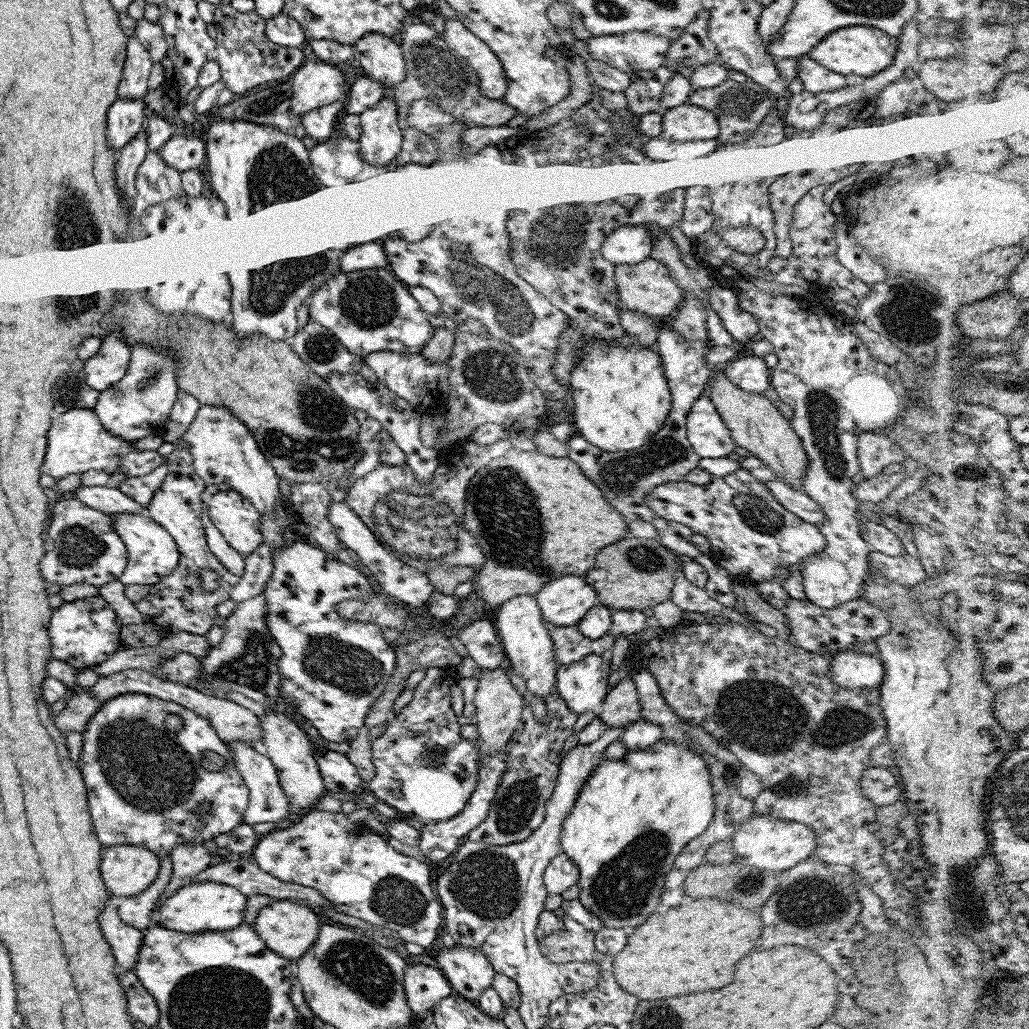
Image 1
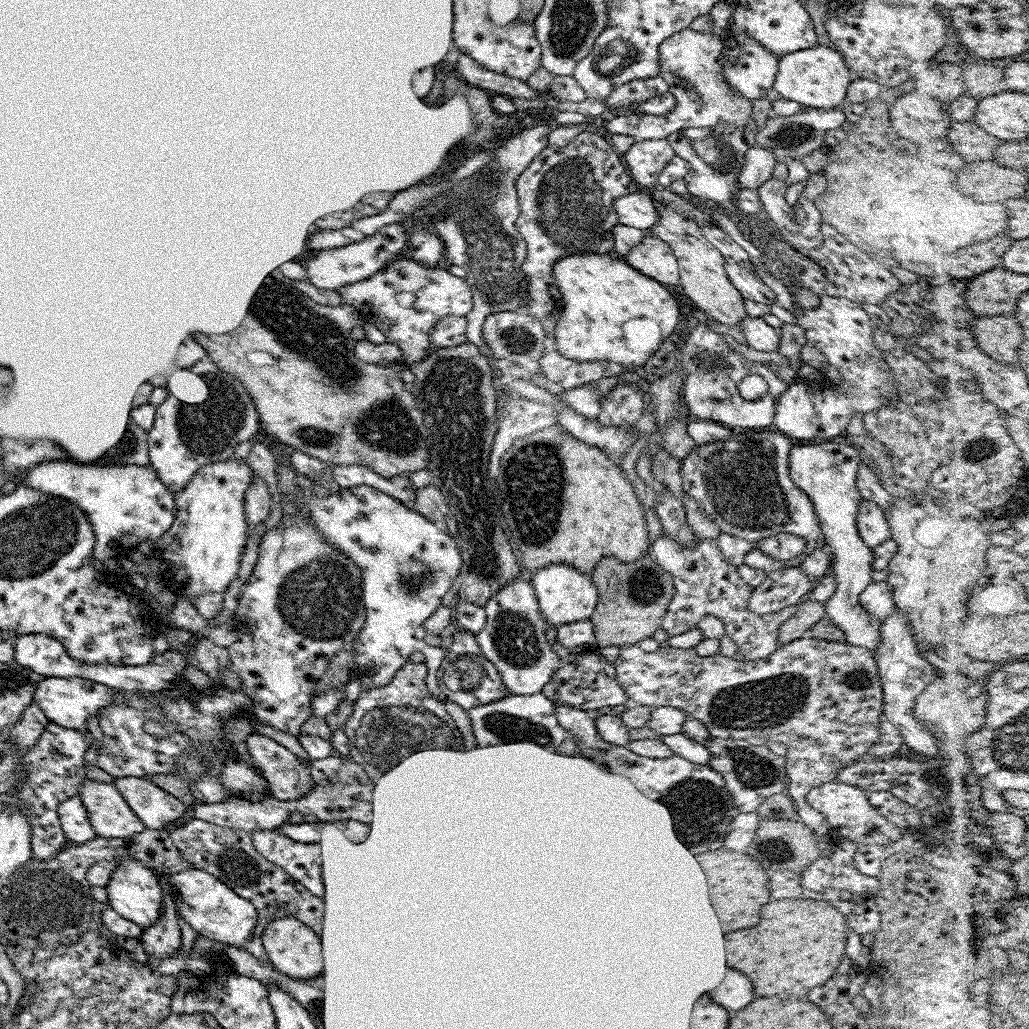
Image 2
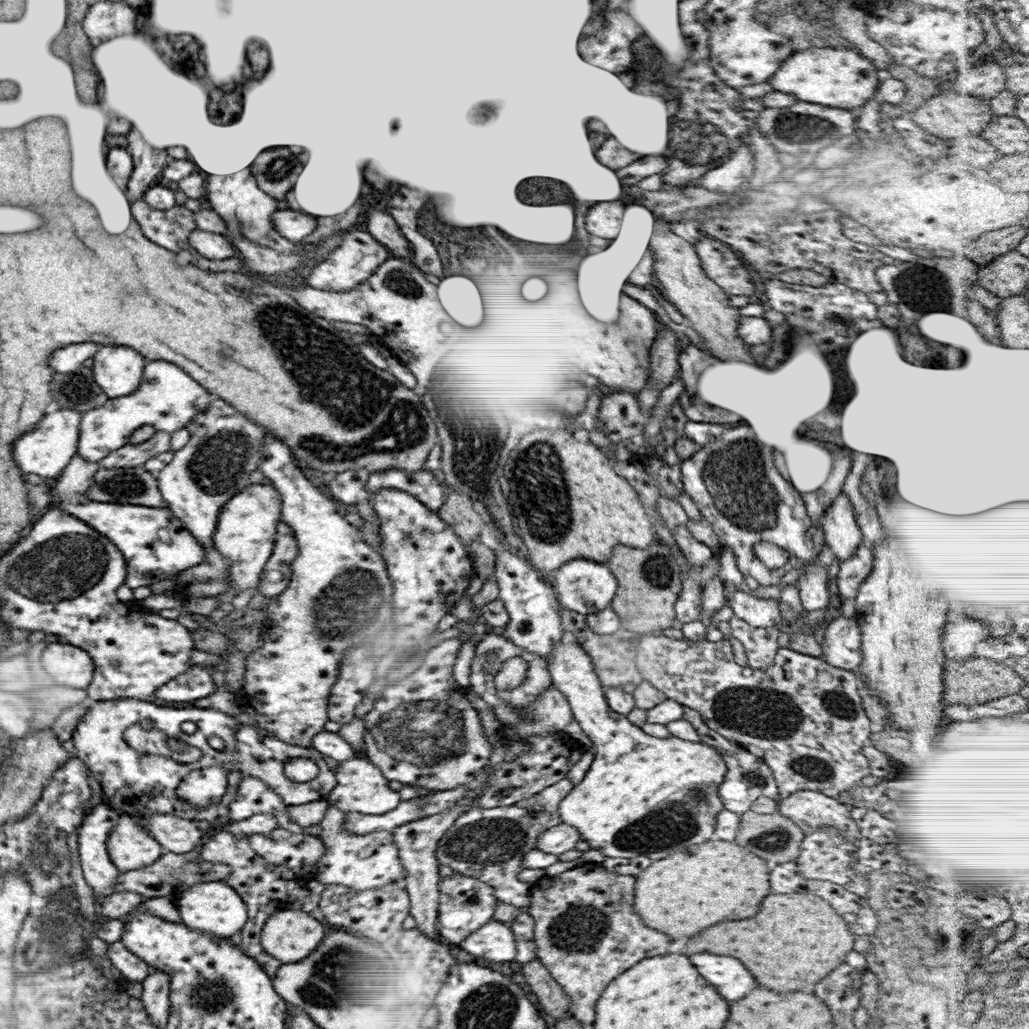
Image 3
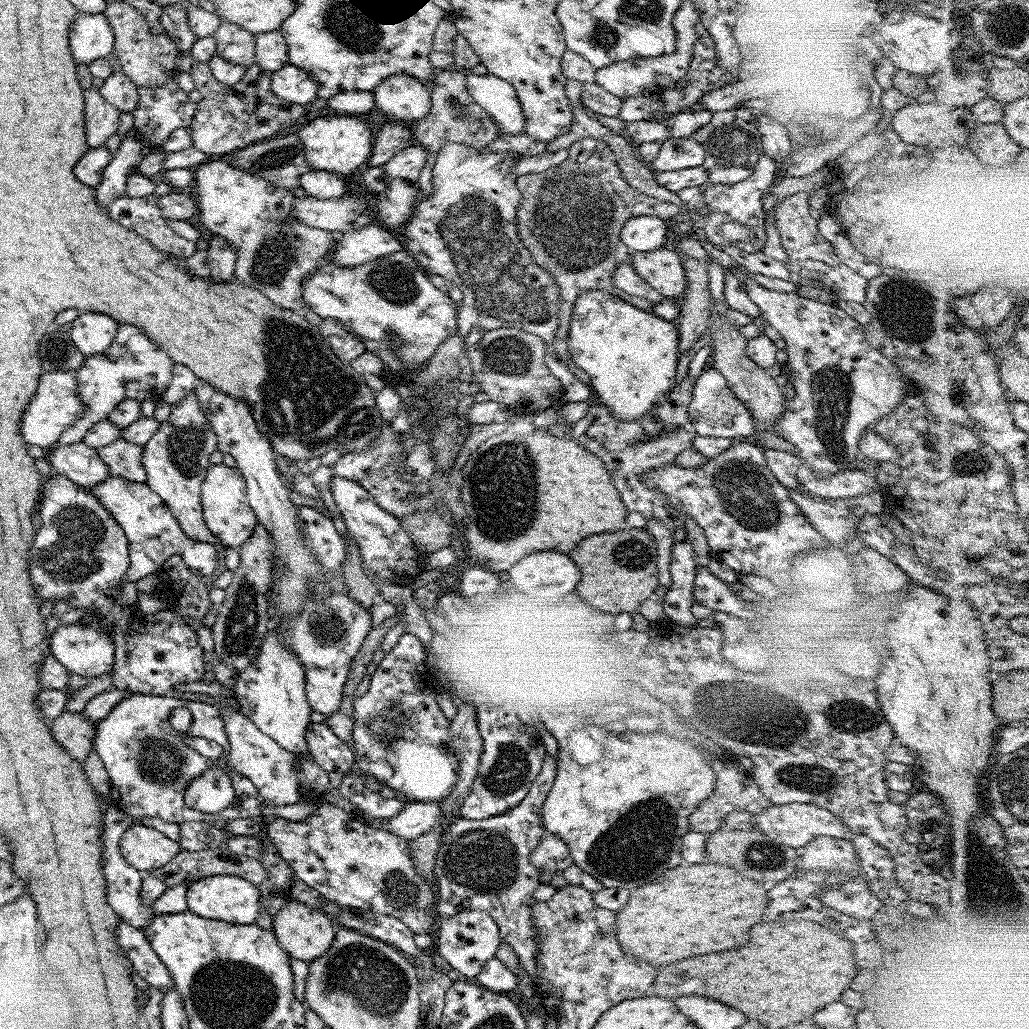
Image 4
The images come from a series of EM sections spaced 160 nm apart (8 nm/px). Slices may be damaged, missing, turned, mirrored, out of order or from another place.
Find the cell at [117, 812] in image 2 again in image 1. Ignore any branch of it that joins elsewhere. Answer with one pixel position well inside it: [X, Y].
[122, 872]

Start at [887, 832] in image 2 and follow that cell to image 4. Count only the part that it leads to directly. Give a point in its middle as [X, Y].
[795, 824]

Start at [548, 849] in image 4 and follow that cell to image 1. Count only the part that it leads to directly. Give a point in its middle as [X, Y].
[560, 872]

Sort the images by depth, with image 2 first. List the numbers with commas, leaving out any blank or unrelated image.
2, 3, 4, 1

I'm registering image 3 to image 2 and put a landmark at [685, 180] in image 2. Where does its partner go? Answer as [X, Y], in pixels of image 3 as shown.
[661, 178]

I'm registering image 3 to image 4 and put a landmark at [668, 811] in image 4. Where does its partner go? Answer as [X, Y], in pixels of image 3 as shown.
[695, 795]

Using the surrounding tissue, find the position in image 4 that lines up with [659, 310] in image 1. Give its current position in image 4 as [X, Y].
[668, 293]

